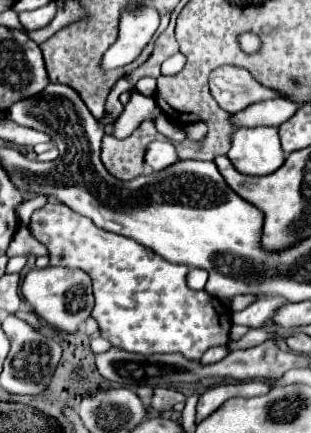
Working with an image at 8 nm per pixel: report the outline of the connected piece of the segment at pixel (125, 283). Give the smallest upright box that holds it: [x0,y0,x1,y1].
[30,201,232,361]

